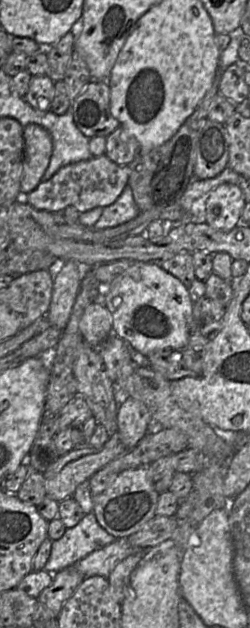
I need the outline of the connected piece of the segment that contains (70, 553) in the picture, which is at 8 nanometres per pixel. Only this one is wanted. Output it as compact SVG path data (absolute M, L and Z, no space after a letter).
M90 512L77 525L67 528L61 538L52 542L50 557L43 570L56 573L115 540L99 525L95 514Z

